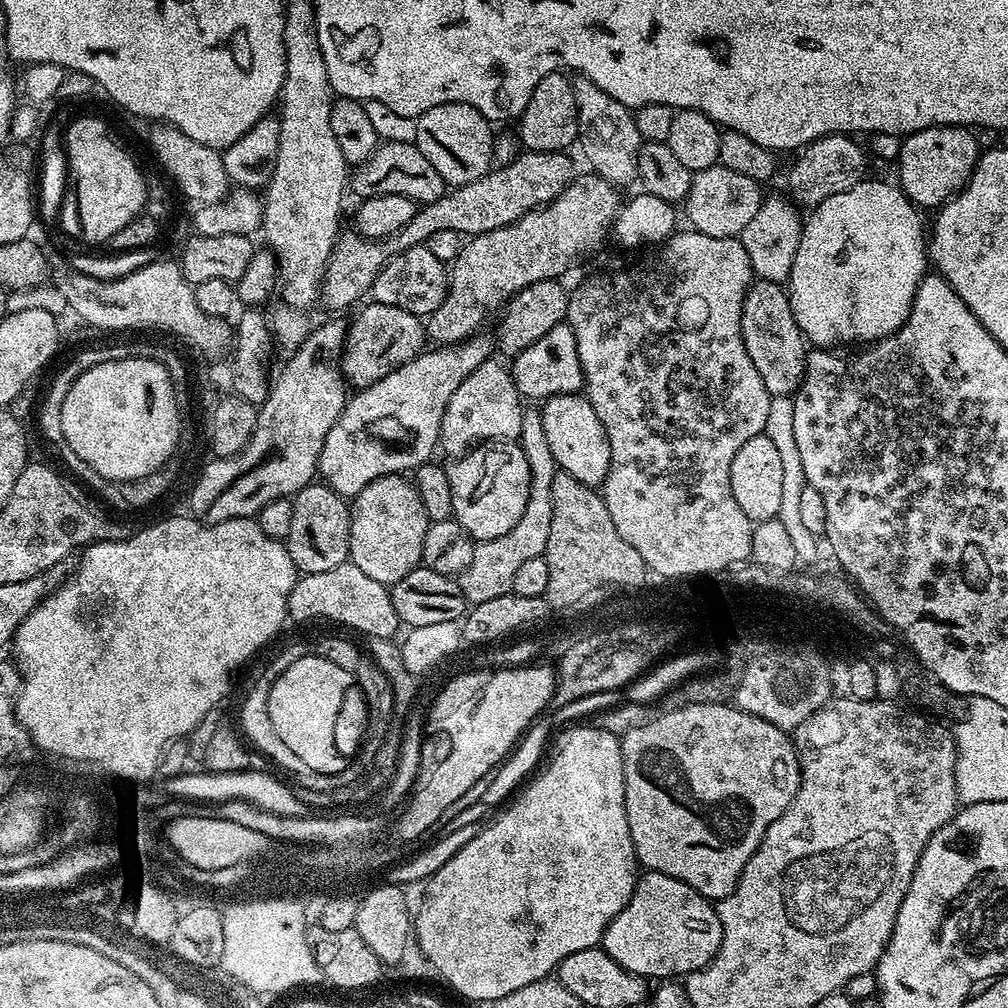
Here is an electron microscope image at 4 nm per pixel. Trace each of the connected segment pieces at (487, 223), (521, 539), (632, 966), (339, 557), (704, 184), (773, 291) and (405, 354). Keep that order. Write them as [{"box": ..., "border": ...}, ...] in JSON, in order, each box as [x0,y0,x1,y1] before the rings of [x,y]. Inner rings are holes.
[{"box":[322,151,572,308],"border":[[[521,151],[517,160],[509,164],[493,167],[482,178],[474,182],[457,184],[445,191],[442,198],[417,207],[414,218],[402,226],[395,236],[383,240],[371,240],[361,236],[355,230],[341,231],[336,237],[336,246],[328,260],[326,279],[322,285],[322,296],[332,308],[348,308],[355,300],[363,301],[371,293],[374,278],[388,265],[393,256],[427,245],[432,235],[443,231],[456,231],[461,237],[481,236],[490,230],[498,230],[502,226],[510,226],[518,218],[522,218],[530,210],[548,204],[566,186],[572,183],[572,160],[564,152],[529,152]]]},{"box":[458,411,558,606],"border":[[[525,411],[518,443],[526,454],[526,462],[530,462],[530,498],[526,502],[526,510],[522,510],[522,518],[514,522],[514,530],[502,534],[502,538],[479,541],[470,566],[462,570],[458,583],[465,601],[472,606],[490,602],[490,598],[509,595],[514,582],[514,573],[528,559],[543,556],[546,550],[546,538],[550,538],[550,518],[552,517],[550,486],[554,482],[558,469],[554,454],[550,454],[550,442],[546,442],[546,430],[542,428],[539,411]]]},{"box":[602,871,722,978],"border":[[[645,871],[626,906],[608,924],[602,947],[618,966],[645,978],[680,978],[705,968],[720,949],[722,926],[715,907],[686,882]]]},{"box":[286,482,352,574],"border":[[[323,482],[308,484],[291,497],[291,501],[294,514],[290,517],[290,534],[286,547],[297,573],[322,574],[322,570],[334,570],[349,563],[348,547],[352,521],[349,501]]]},{"box":[682,166,762,238],"border":[[[723,166],[715,168],[707,168],[701,172],[695,173],[692,178],[692,186],[688,199],[683,201],[682,212],[688,215],[688,220],[695,231],[702,234],[710,234],[710,238],[733,238],[739,237],[743,228],[749,225],[754,214],[758,212],[758,208],[762,201],[762,193],[760,194],[761,185],[754,178],[746,178],[746,174],[738,174],[734,170]]]},{"box":[740,279,808,396],"border":[[[757,279],[748,285],[742,306],[740,329],[746,354],[750,354],[750,362],[754,362],[754,370],[758,370],[758,378],[762,378],[769,396],[795,394],[804,380],[808,358],[804,335],[800,333],[783,283]]]},{"box":[340,302,426,389],"border":[[[375,302],[363,305],[364,309],[347,325],[344,355],[340,358],[340,370],[353,389],[374,386],[386,374],[398,370],[406,362],[420,355],[426,348],[426,324],[423,319],[398,306],[386,306]]]}]

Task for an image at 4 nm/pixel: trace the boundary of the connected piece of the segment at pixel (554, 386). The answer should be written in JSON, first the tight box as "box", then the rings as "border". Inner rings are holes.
{"box":[511,322,584,402],"border":[[[567,322],[560,323],[548,330],[544,337],[528,346],[511,361],[512,381],[521,397],[543,402],[549,396],[576,394],[584,387],[584,375],[578,358],[578,346],[574,330]]]}

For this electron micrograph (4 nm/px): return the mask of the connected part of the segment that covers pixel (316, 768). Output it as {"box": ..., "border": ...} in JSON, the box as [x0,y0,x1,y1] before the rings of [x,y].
{"box":[269,654,353,775],"border":[[[302,654],[273,682],[269,714],[277,737],[318,775],[338,775],[346,767],[346,757],[338,754],[338,746],[334,746],[334,721],[346,690],[353,684],[353,673],[315,654]]]}

